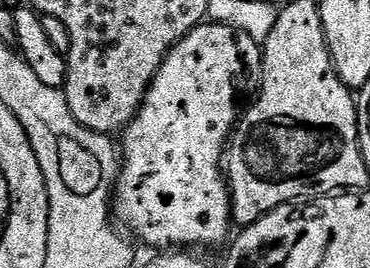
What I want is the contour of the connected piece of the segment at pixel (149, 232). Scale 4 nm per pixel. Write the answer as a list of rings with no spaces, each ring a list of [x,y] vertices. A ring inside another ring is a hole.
[[[198,25],[164,57],[144,94],[139,112],[122,131],[120,177],[116,179],[110,210],[115,221],[133,239],[141,238],[146,245],[157,246],[160,249],[157,251],[167,252],[173,248],[216,246],[227,236],[228,226],[233,225],[232,199],[222,159],[238,121],[236,101],[243,90],[257,85],[261,74],[261,43],[250,40],[246,32],[229,26]]]

